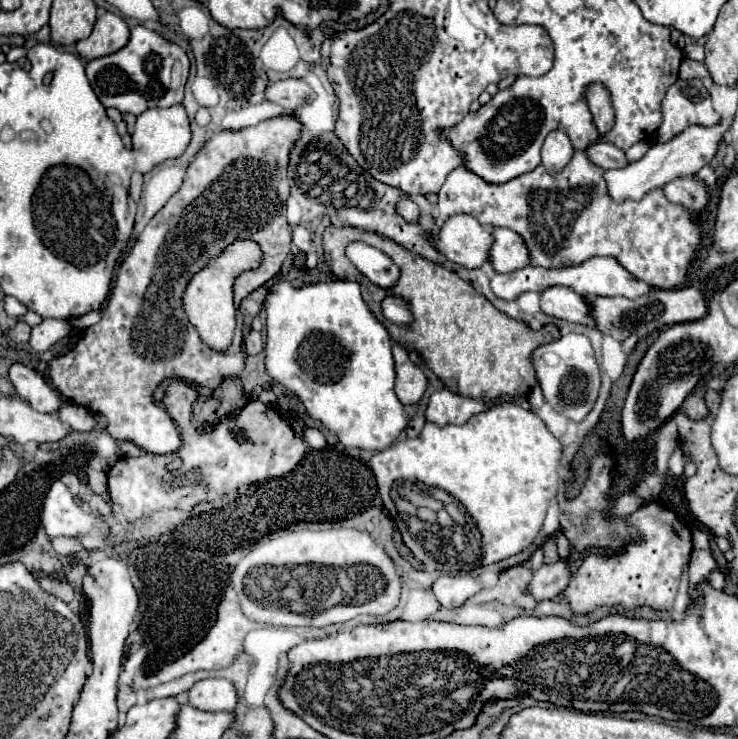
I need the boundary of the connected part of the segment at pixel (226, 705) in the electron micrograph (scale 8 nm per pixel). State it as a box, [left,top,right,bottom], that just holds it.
[187,678,239,712]

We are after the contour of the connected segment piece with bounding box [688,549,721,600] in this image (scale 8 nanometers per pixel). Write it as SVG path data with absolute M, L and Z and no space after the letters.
M695 549L692 551L688 565L689 598L691 600L699 600L695 586L701 580L709 580L711 572L713 570L721 570L721 568L713 558L711 551L698 551Z

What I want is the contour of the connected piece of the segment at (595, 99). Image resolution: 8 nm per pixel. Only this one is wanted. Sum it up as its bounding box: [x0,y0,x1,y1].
[585,84,615,142]

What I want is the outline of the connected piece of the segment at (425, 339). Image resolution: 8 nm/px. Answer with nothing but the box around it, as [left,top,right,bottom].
[323,226,547,400]

